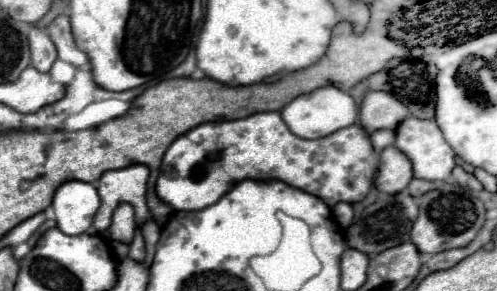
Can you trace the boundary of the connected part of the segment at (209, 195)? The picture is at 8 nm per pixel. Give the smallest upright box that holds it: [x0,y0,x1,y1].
[156,112,378,212]

